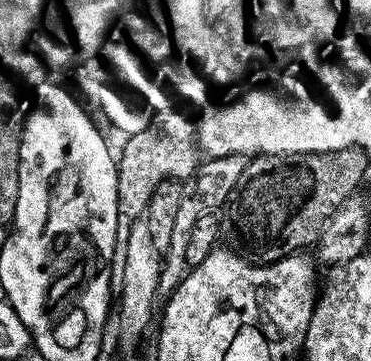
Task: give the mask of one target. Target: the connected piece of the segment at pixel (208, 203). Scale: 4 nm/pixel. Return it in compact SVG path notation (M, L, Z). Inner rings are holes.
M241 154L218 159L206 158L198 166L196 173L190 179L184 180L183 201L175 213L175 229L171 233L171 245L167 245L167 249L163 252L158 296L172 295L174 289L181 284L181 280L187 274L185 258L187 257L187 245L191 241L191 229L195 229L195 221L199 221L199 217L216 212L224 206L228 201L228 195L235 189L236 183L242 177L246 164L246 156Z

